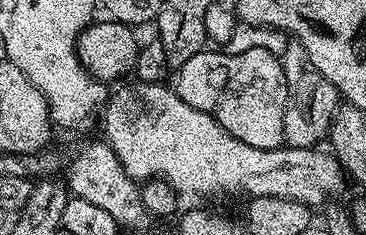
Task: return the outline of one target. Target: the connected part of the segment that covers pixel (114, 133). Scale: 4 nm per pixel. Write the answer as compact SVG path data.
M132 82L126 88L110 95L103 105L105 133L103 139L111 146L127 174L138 182L160 178L170 184L178 194L194 192L197 196L217 196L220 192L242 192L245 198L270 195L293 199L317 210L330 198L340 197L347 184L347 173L328 151L317 152L316 147L290 148L274 146L258 148L256 144L244 144L240 136L233 136L210 112L187 106L182 96L164 83L143 84Z

